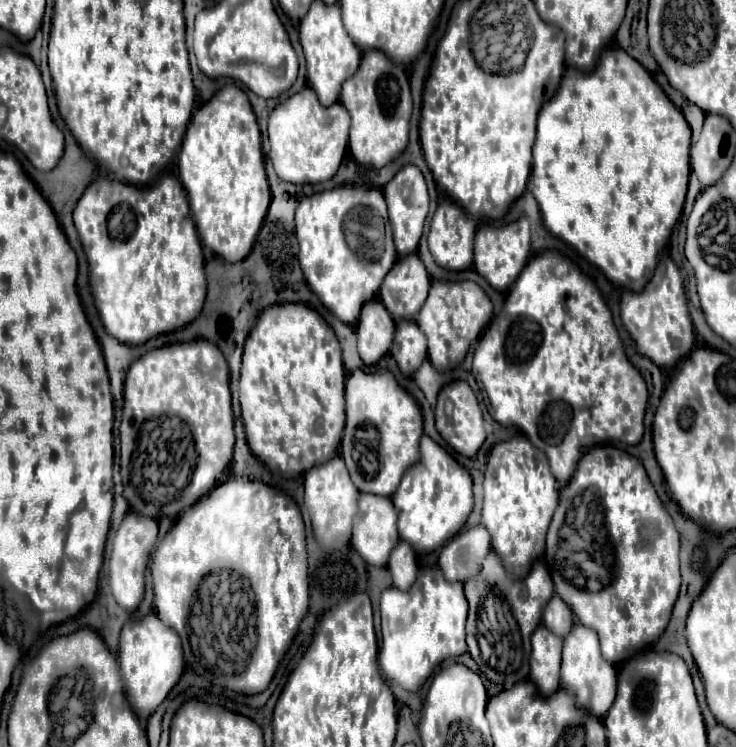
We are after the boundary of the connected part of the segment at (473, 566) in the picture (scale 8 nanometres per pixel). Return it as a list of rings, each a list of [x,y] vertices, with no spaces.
[[[484,525],[462,529],[442,549],[438,565],[448,581],[466,581],[482,567],[490,551],[490,535]]]

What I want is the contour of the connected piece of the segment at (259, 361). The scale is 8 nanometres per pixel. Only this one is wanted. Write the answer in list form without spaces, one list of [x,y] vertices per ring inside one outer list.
[[[282,303],[262,311],[246,339],[240,371],[240,407],[250,451],[286,477],[332,459],[344,429],[344,381],[340,343],[316,309]]]

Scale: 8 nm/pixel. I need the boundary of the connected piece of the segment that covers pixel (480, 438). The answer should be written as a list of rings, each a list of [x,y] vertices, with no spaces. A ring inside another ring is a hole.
[[[462,379],[458,381],[452,381],[448,385],[442,387],[442,391],[438,393],[438,405],[436,405],[436,429],[438,433],[448,441],[448,445],[466,455],[466,457],[474,457],[476,451],[480,449],[480,445],[484,443],[486,439],[486,433],[484,433],[484,419],[482,419],[482,411],[480,411],[480,405],[478,405],[478,399],[474,395],[474,391],[470,389],[470,385]],[[452,401],[452,415],[446,413],[446,403]]]

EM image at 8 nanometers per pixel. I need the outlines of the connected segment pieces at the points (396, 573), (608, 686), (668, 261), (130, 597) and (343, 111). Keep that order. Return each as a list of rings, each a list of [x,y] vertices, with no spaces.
[[[400,541],[392,549],[392,555],[388,559],[388,571],[392,573],[394,585],[402,591],[406,591],[414,583],[418,565],[416,565],[416,553],[408,543]]]
[[[576,621],[576,627],[564,639],[562,651],[562,671],[560,671],[562,687],[576,695],[580,707],[586,707],[592,715],[604,717],[616,699],[616,669],[602,657],[598,635],[594,629],[584,627]]]
[[[660,257],[654,277],[640,293],[624,291],[620,309],[622,323],[636,341],[638,351],[652,359],[658,367],[672,367],[676,361],[690,353],[694,343],[694,327],[688,313],[688,299],[684,295],[684,279],[672,257]]]
[[[128,511],[118,527],[112,559],[110,559],[108,583],[116,603],[124,607],[126,611],[134,611],[144,597],[144,571],[146,571],[146,563],[154,547],[156,535],[158,535],[158,523],[154,519],[148,519],[146,515],[136,515],[136,511]]]
[[[304,85],[298,93],[278,103],[268,119],[270,159],[276,175],[290,183],[322,183],[332,179],[348,149],[348,129],[348,109],[340,101],[322,107],[316,91]]]

